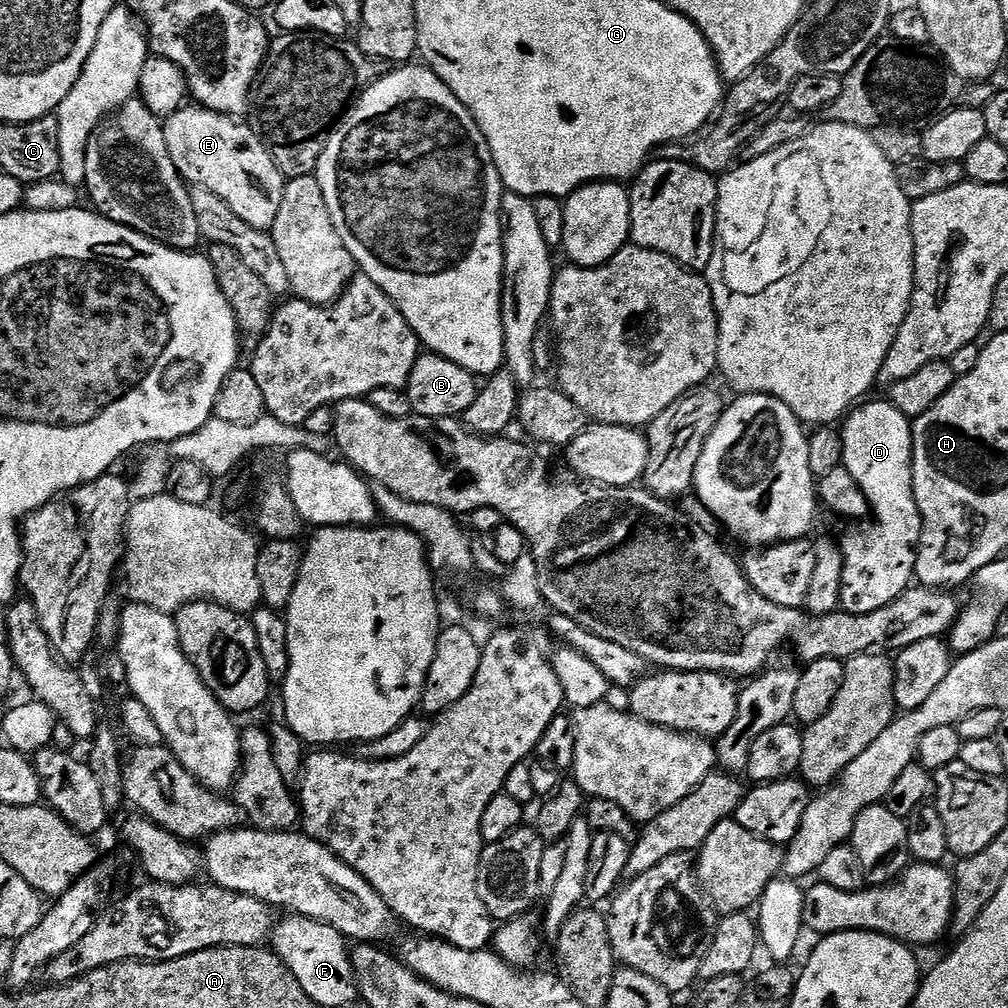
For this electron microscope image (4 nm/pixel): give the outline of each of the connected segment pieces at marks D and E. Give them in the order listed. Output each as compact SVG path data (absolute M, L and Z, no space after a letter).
M880 398L873 404L868 403L861 403L847 413L840 434L844 447L842 467L854 474L858 486L862 486L866 494L871 515L876 515L876 524L869 528L853 527L856 529L846 533L842 539L844 573L840 608L850 614L870 614L874 610L882 610L882 606L894 602L894 598L898 598L910 587L916 571L916 546L920 542L920 531L924 525L912 485L912 420L902 414L902 410L889 404L887 399Z
M185 106L163 121L166 150L170 150L170 158L185 182L206 186L206 190L218 194L242 222L266 232L274 226L274 218L278 218L286 177L256 131L247 123L240 123L244 122L211 112L209 108Z

